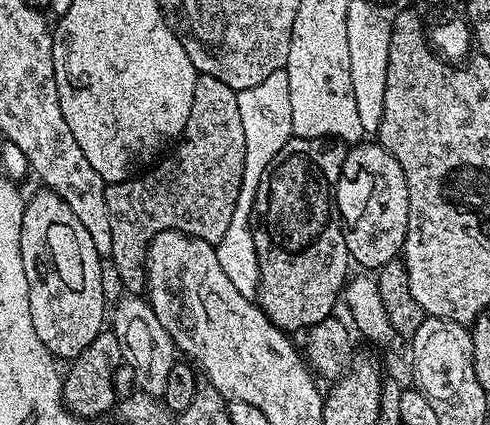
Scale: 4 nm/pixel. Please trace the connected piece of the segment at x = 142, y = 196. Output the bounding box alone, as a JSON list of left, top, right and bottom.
[105,74,245,293]

